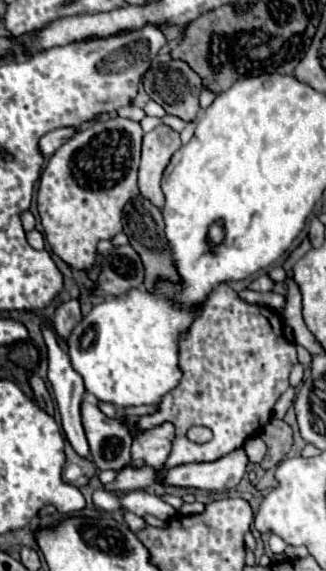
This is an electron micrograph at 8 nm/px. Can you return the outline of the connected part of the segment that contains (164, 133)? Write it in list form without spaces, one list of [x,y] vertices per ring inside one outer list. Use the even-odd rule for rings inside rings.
[[[157,126],[153,132],[143,136],[143,152],[139,166],[139,190],[159,210],[165,206],[161,176],[171,156],[181,148],[179,132],[169,126]]]

